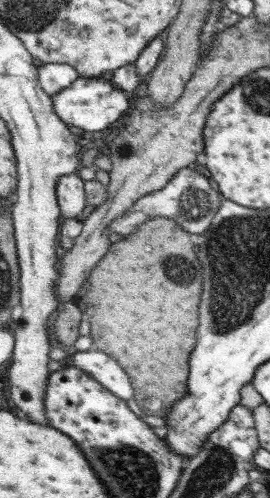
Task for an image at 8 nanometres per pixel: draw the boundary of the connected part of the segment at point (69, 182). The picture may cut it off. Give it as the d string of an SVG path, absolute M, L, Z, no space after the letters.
M77 174L64 176L57 186L57 196L61 212L66 218L77 218L87 207L83 179Z

